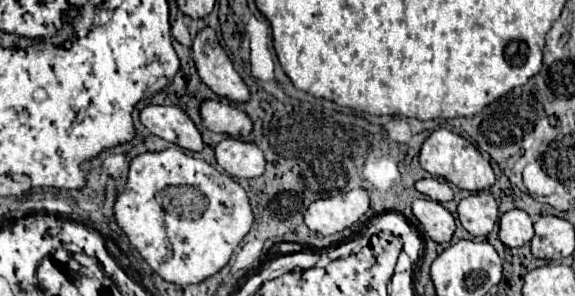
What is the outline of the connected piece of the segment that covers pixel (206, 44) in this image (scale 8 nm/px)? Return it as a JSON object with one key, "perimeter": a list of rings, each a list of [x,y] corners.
{"perimeter":[[[211,27],[199,31],[193,41],[193,61],[201,81],[219,97],[227,97],[235,103],[249,101],[249,89],[233,69],[231,59],[219,45],[219,39]]]}

